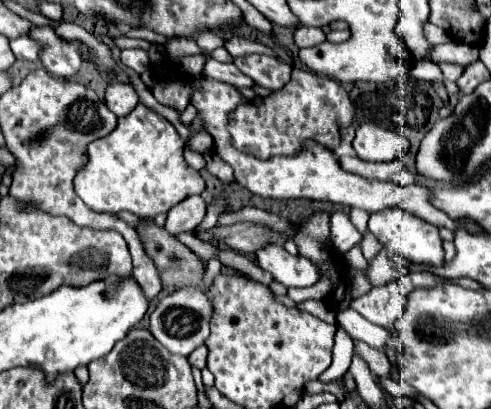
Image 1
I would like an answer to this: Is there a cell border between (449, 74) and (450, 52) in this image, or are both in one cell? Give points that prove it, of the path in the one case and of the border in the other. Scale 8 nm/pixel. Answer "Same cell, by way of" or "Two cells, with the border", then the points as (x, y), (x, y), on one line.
Two cells, with the border (439, 64), (461, 64), (461, 66), (464, 67)

